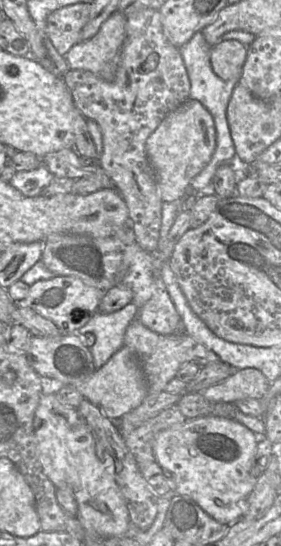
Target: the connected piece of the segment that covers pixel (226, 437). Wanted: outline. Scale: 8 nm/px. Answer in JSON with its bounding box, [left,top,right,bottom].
[153,415,257,527]

